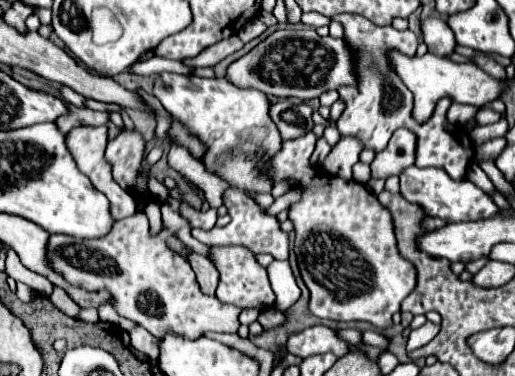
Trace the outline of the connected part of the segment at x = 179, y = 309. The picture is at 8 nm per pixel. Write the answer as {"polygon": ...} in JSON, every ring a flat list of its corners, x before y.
{"polygon":[[136,212,134,216,128,216,124,220,118,220,114,224,114,230,110,230,108,236,102,236,98,240,84,240,84,238,74,238,66,234,50,234,46,256,48,256,50,268,56,274,60,274,66,282,80,286,86,292,106,290,112,298,112,308,120,316,146,328,156,338,164,338,166,334,178,334,186,340,196,340,204,336,206,332,238,332,240,308,222,304,218,298,206,296,196,282,196,274,188,258,180,256,176,250,170,250,162,236,152,236,148,218,142,212]]}

